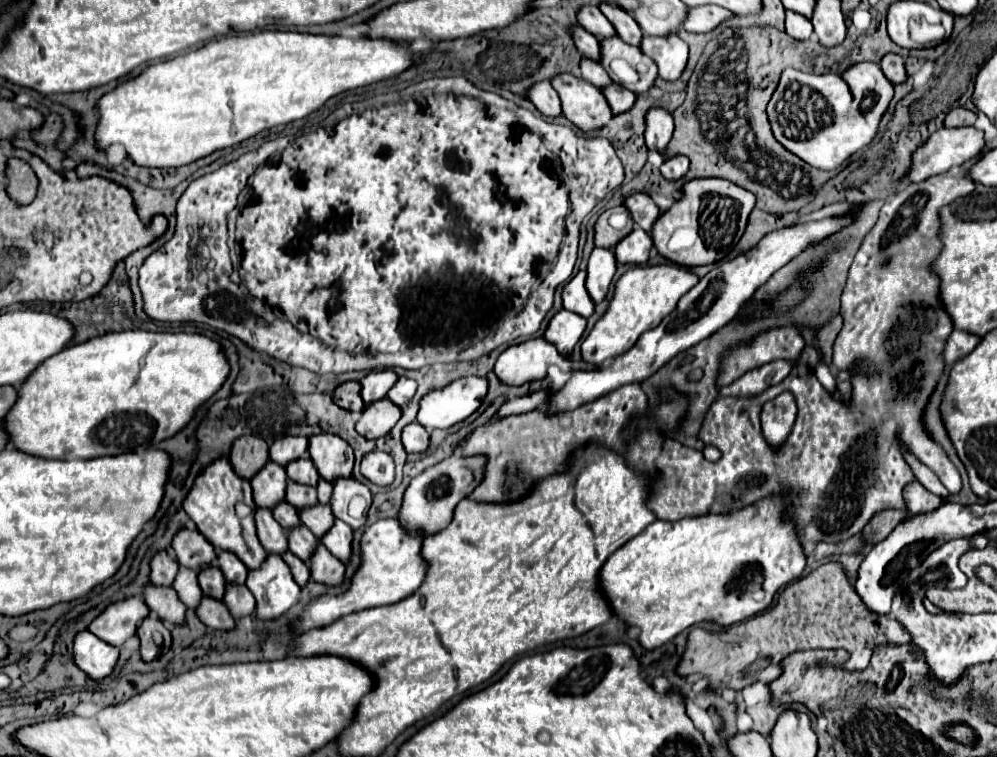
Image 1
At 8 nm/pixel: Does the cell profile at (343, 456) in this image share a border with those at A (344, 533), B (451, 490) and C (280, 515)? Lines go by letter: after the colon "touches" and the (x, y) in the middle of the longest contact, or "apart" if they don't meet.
A: apart
B: apart
C: apart

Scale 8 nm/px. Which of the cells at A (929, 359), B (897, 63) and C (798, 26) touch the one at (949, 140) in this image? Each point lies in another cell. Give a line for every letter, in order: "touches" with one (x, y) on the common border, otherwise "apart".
A: touches (927, 177)
B: apart
C: apart

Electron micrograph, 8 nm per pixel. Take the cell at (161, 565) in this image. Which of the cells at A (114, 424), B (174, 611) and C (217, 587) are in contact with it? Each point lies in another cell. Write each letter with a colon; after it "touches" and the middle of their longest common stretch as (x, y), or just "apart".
A: apart
B: touches (160, 585)
C: apart

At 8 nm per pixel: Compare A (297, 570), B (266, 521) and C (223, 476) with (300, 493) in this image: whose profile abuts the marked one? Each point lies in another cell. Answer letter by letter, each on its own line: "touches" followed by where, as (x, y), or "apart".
A: apart
B: apart
C: apart

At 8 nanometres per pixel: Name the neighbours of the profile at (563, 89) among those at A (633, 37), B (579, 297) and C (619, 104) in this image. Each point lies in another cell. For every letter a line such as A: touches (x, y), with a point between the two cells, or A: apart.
A: apart
B: apart
C: touches (607, 101)

